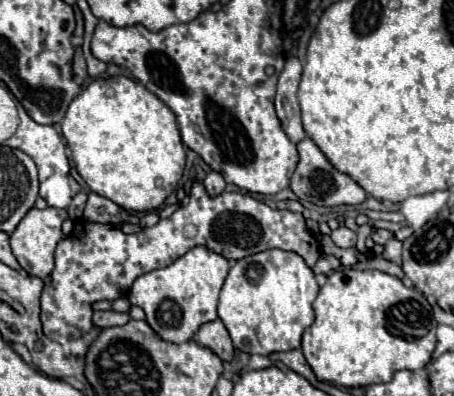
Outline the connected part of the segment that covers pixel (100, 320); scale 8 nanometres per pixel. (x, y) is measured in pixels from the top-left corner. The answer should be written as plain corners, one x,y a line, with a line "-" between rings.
95,311
93,313
93,323
97,327
115,327
115,325
125,325
129,321
127,313
117,313
117,311

